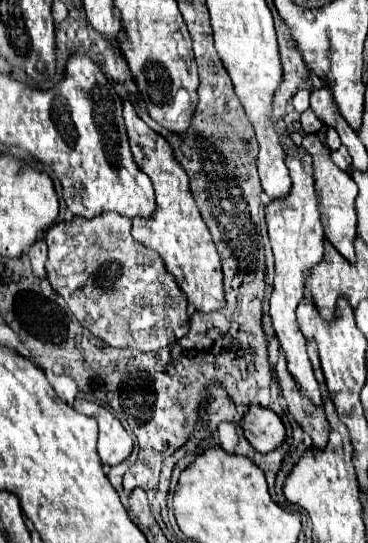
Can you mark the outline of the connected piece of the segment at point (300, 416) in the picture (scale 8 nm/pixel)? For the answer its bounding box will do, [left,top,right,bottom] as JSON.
[275,352,329,450]

